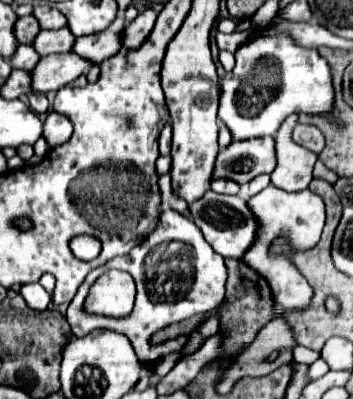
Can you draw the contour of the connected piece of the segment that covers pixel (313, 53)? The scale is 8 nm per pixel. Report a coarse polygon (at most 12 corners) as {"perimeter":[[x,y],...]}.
{"perimeter":[[290,33],[254,37],[220,77],[236,141],[292,113],[334,119],[330,67]]}

